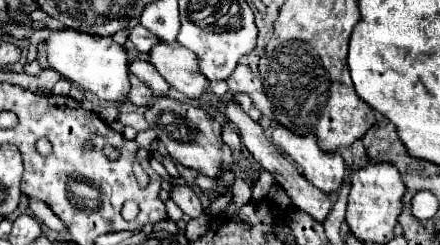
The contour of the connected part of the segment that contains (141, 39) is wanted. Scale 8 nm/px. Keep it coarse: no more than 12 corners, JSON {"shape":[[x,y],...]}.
{"shape":[[143,29],[131,33],[137,51],[149,53],[157,43],[155,35]]}

